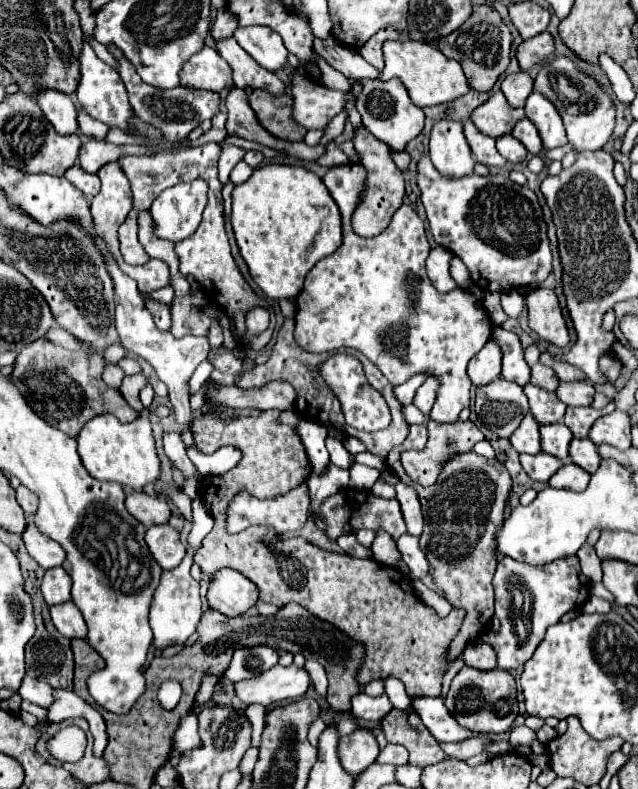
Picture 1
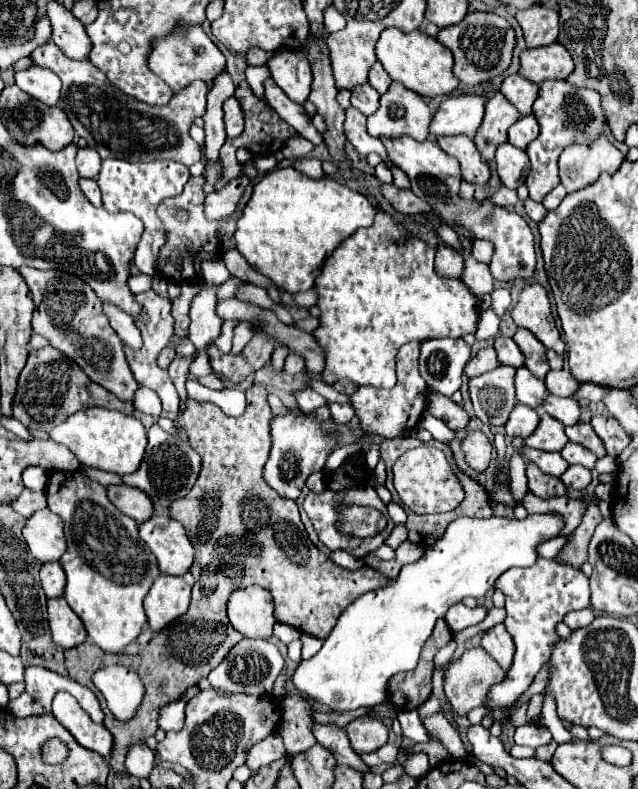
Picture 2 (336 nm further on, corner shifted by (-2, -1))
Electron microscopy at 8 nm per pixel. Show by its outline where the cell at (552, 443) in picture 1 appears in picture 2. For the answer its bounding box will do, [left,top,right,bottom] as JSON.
[525,415,569,451]

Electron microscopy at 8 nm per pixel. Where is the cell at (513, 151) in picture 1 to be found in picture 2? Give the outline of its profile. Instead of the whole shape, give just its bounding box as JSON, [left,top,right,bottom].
[495,143,529,189]

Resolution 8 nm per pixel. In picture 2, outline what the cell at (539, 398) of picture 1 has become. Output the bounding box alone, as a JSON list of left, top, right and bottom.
[515,367,549,409]

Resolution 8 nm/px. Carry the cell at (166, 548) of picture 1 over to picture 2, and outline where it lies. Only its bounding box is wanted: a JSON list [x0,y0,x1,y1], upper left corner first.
[139,515,193,575]

